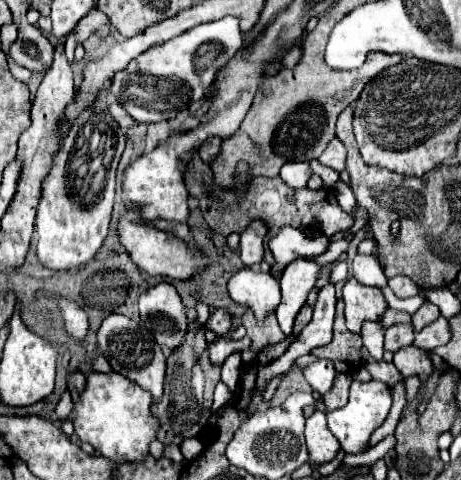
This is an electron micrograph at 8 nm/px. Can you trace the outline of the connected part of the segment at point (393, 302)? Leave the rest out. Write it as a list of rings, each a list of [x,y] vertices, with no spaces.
[[[385,286],[385,288],[383,288],[383,292],[385,292],[385,300],[387,300],[389,308],[395,308],[395,310],[401,310],[401,312],[407,312],[407,314],[413,314],[413,312],[415,312],[423,302],[425,302],[425,298],[423,298],[423,296],[397,298],[389,286]]]

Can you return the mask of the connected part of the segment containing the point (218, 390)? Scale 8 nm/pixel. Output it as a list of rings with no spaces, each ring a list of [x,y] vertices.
[[[219,381],[214,390],[213,405],[211,407],[212,414],[215,414],[227,402],[233,403],[236,398],[236,394],[232,393],[222,381]]]

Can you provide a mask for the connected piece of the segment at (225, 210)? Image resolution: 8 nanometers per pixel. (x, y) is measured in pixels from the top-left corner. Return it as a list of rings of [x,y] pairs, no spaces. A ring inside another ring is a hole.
[[[195,150],[191,162],[187,164],[185,184],[190,196],[199,198],[199,208],[201,208],[201,212],[203,212],[203,216],[205,216],[205,220],[207,220],[207,224],[209,224],[209,228],[213,232],[219,232],[223,236],[229,236],[231,232],[239,232],[241,234],[247,228],[249,220],[253,220],[253,218],[265,220],[265,224],[269,226],[269,232],[265,237],[264,260],[269,264],[273,264],[273,260],[271,260],[271,250],[269,249],[268,241],[283,226],[305,226],[305,228],[317,226],[319,232],[325,232],[325,234],[345,232],[345,230],[349,230],[353,226],[353,218],[347,212],[343,212],[343,210],[341,210],[341,216],[339,216],[341,222],[321,222],[323,214],[325,214],[325,206],[323,206],[323,202],[319,202],[321,194],[313,192],[309,188],[299,188],[299,190],[289,188],[287,184],[283,184],[279,176],[274,178],[255,178],[249,184],[247,192],[231,194],[231,191],[221,189],[214,182],[211,169],[201,161],[197,150]],[[204,184],[213,188],[213,198],[205,192]]]

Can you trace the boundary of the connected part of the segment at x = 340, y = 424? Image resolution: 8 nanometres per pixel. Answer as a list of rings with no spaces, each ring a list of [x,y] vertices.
[[[371,380],[371,382],[353,382],[351,384],[351,394],[349,394],[349,402],[327,414],[327,422],[329,422],[329,430],[337,436],[341,448],[345,454],[359,454],[365,452],[369,448],[369,438],[371,434],[385,422],[385,416],[391,408],[391,388],[379,380]]]

